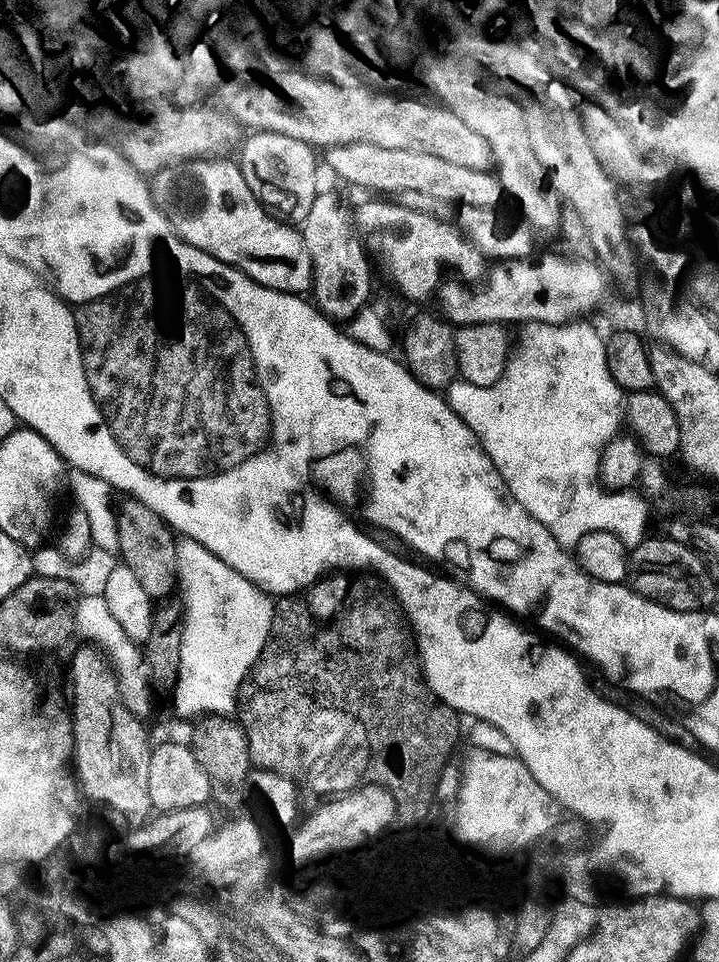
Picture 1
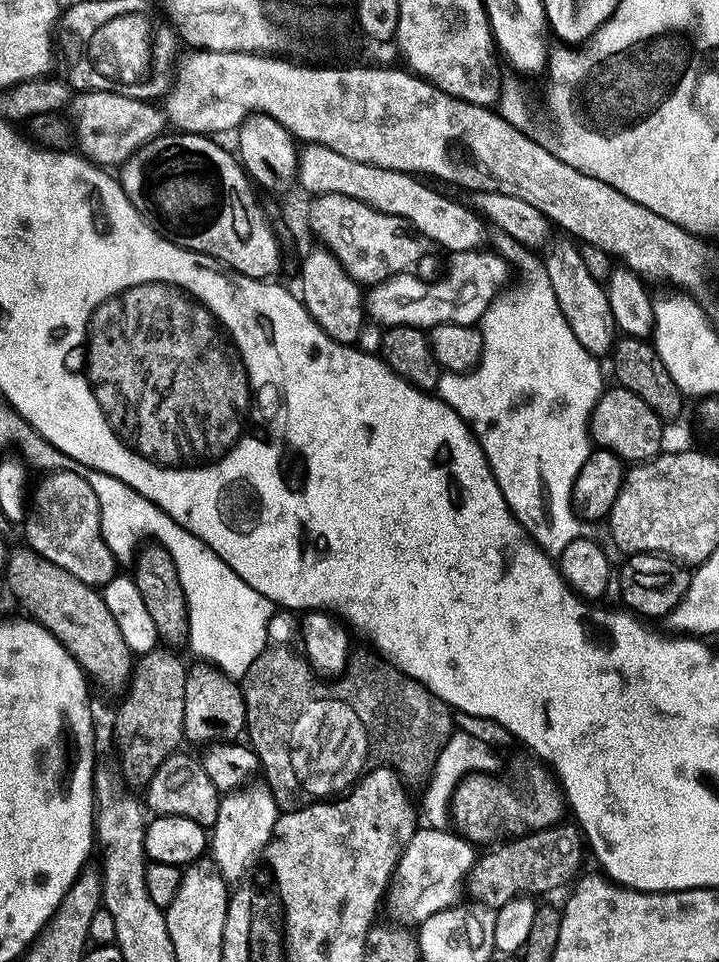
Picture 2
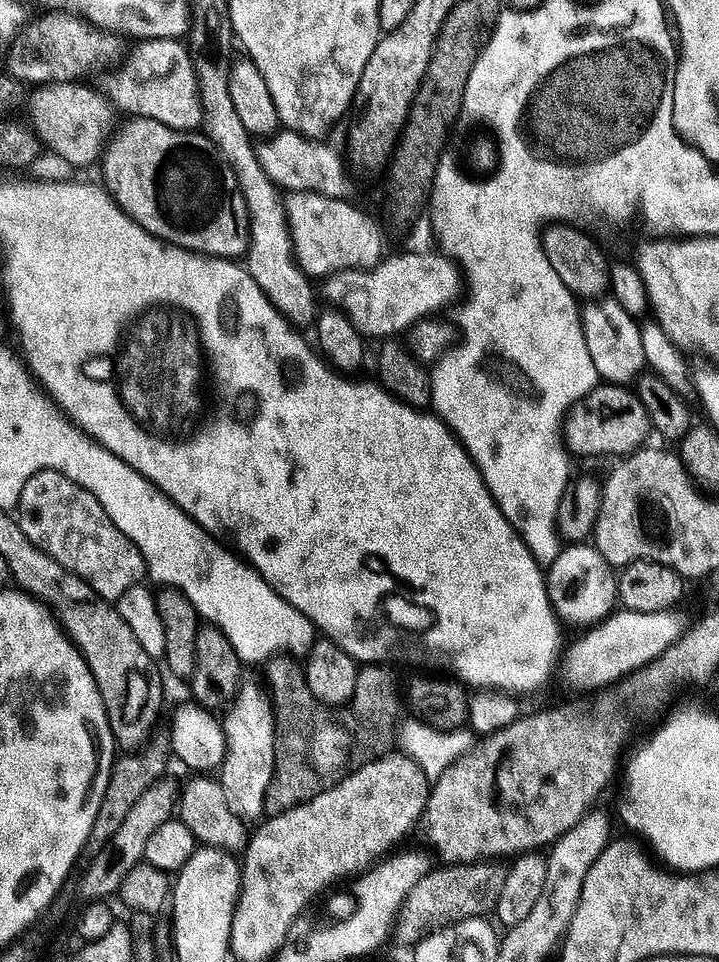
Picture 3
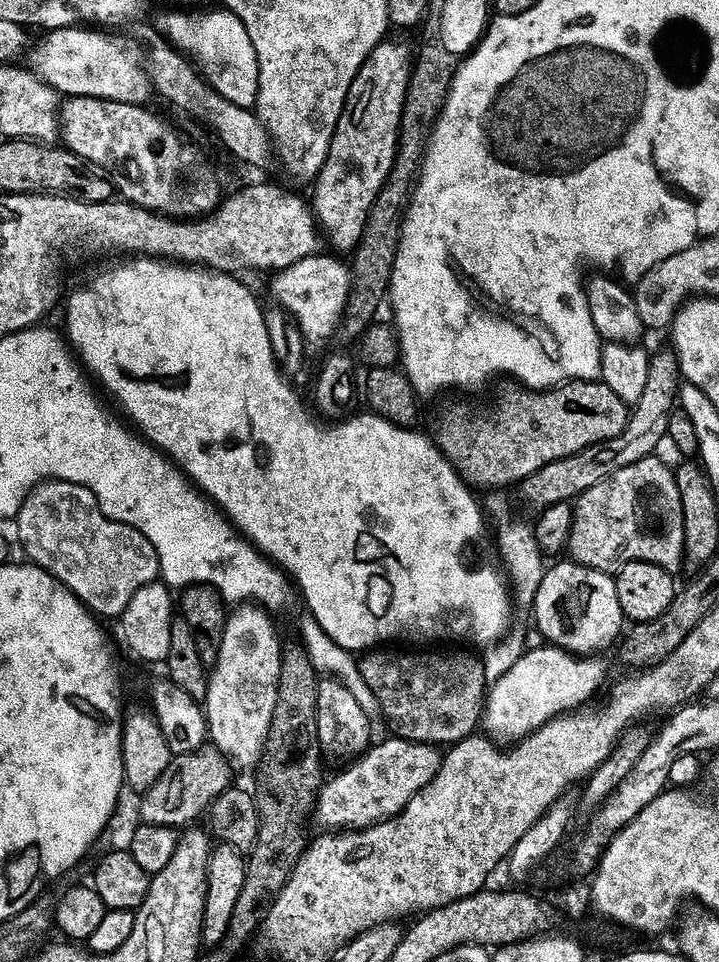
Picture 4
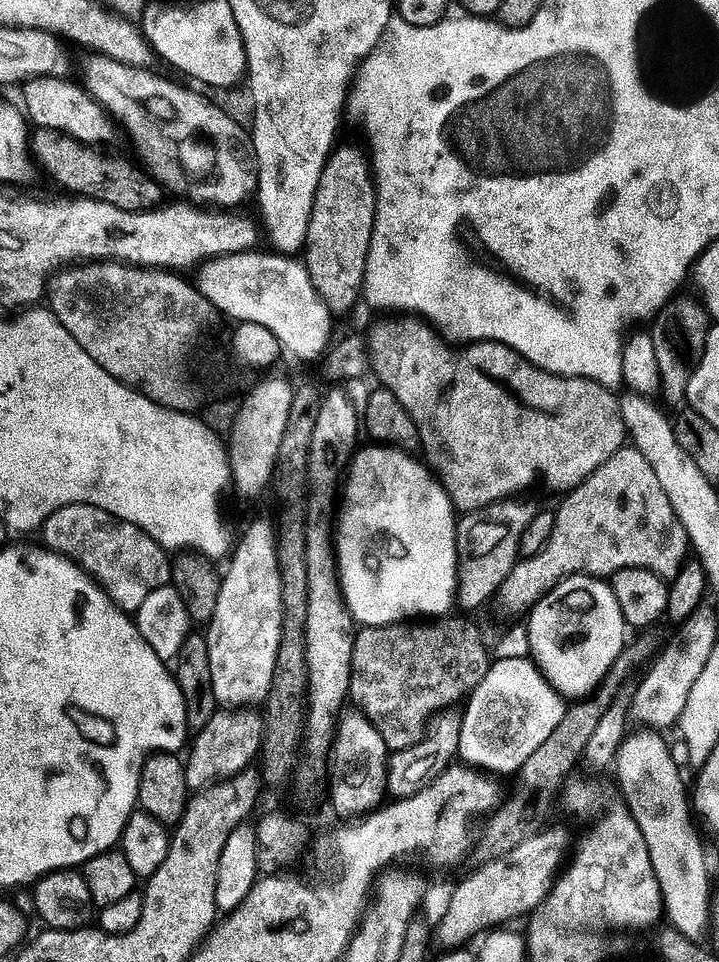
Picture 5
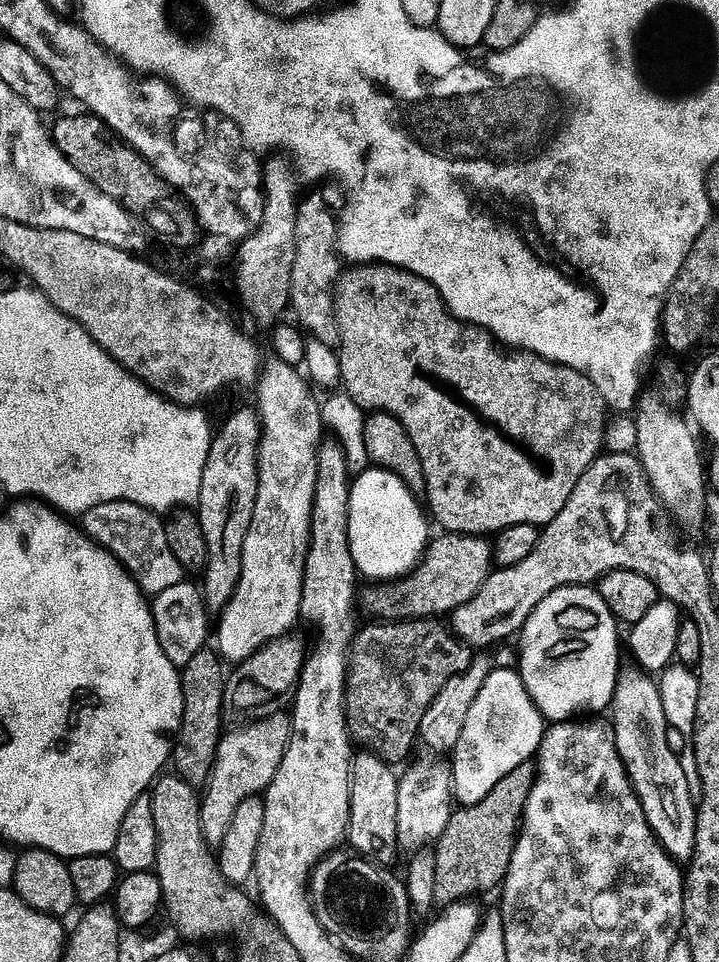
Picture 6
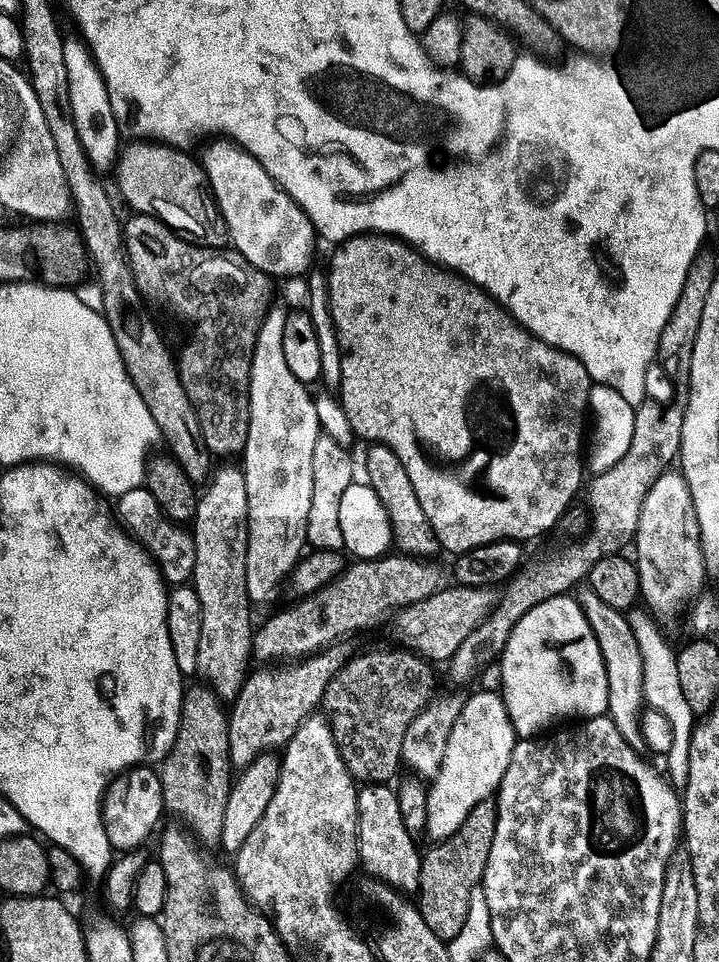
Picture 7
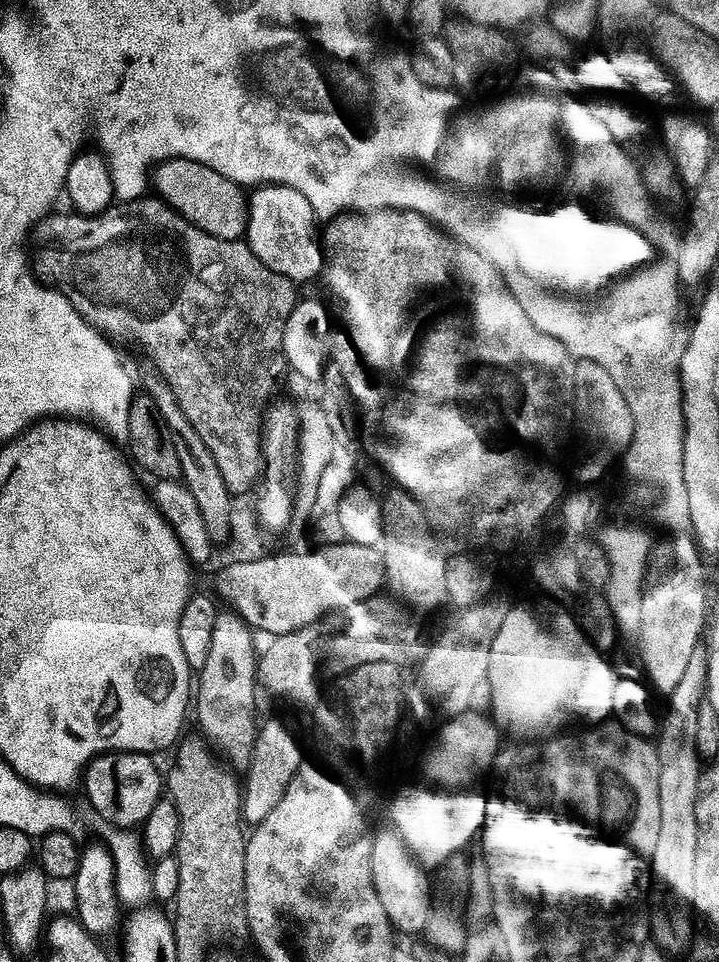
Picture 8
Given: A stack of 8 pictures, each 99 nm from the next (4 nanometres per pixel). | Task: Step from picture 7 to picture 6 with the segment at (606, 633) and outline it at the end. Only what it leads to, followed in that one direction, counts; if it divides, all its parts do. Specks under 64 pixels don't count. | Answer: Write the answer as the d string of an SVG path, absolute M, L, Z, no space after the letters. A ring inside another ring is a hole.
M625 669L616 683L610 709L610 724L615 734L619 757L627 768L632 788L639 798L647 824L669 856L677 863L690 861L695 850L697 803L683 759L669 746L668 719L657 681L641 669Z

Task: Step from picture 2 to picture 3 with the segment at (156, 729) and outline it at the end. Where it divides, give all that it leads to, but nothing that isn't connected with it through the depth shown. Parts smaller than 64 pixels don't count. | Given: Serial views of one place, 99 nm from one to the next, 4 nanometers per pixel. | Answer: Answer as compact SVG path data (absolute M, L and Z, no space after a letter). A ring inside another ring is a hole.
M153 735L147 748L141 748L139 752L124 754L117 759L112 767L110 786L106 786L106 798L102 798L102 810L98 810L98 818L94 818L94 830L90 830L90 838L84 847L84 856L89 861L98 858L108 844L118 834L118 829L126 823L130 810L134 810L135 804L154 786L158 781L165 779L168 772L168 756L173 755L172 745L167 735Z

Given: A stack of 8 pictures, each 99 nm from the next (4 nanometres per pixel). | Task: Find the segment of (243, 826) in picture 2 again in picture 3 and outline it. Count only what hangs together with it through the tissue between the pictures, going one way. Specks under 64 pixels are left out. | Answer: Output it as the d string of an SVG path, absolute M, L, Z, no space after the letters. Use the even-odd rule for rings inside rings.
M241 683L234 703L227 709L228 717L222 720L228 753L218 781L224 787L230 806L245 822L259 821L265 815L264 799L271 790L275 774L276 715L271 695L261 688Z

